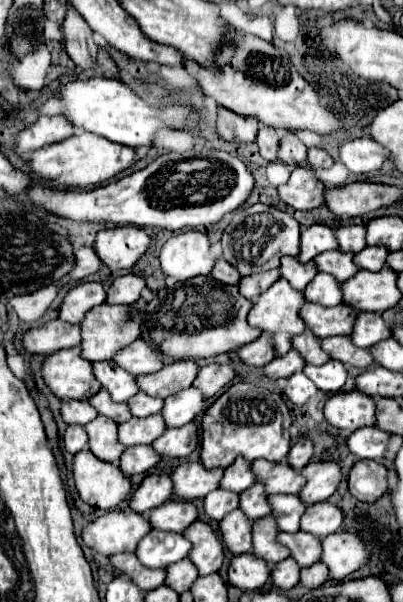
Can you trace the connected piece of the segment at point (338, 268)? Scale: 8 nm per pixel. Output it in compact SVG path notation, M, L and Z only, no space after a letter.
M325 251L319 253L313 263L317 265L317 271L325 271L329 275L333 275L339 283L351 279L359 267L353 263L353 253L341 253L341 251Z

